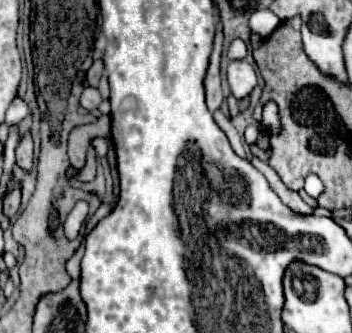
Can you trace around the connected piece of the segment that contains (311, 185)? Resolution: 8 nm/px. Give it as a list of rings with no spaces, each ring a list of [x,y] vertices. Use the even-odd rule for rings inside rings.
[[[309,175],[307,181],[305,181],[305,191],[313,197],[313,199],[319,199],[319,195],[325,191],[321,179],[317,175]]]

